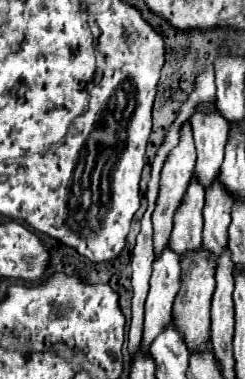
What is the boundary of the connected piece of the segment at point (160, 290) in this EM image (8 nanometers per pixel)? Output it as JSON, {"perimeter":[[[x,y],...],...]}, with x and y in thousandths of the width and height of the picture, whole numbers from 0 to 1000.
{"perimeter":[[[690,644],[624,691],[616,765],[592,797],[592,865],[584,865],[584,923],[600,929],[633,887],[698,850],[706,786],[731,765],[731,675],[698,665]]]}

